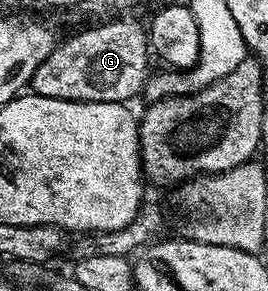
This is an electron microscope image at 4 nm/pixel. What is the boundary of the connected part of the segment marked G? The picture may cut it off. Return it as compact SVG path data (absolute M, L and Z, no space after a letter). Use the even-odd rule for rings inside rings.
M115 17L98 25L87 25L72 39L60 42L37 65L29 87L41 97L53 97L65 101L82 103L126 104L135 94L144 90L149 78L147 55L149 56L149 35L139 23L127 17Z

